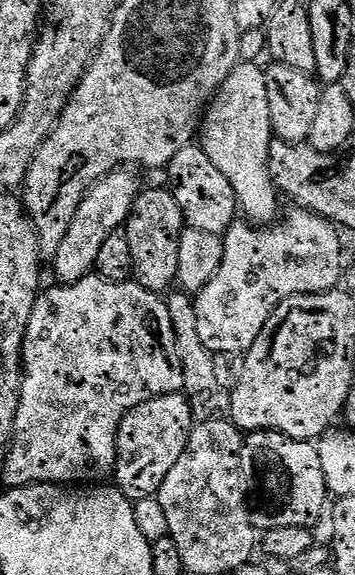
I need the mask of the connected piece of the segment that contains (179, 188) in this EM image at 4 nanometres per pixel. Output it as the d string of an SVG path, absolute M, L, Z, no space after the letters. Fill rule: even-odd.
M200 145L179 149L179 153L175 153L175 157L168 165L167 174L167 190L175 197L188 226L203 229L203 233L224 236L229 226L238 222L239 208L235 189L231 189L227 176L215 166L211 157L207 157L207 153Z

